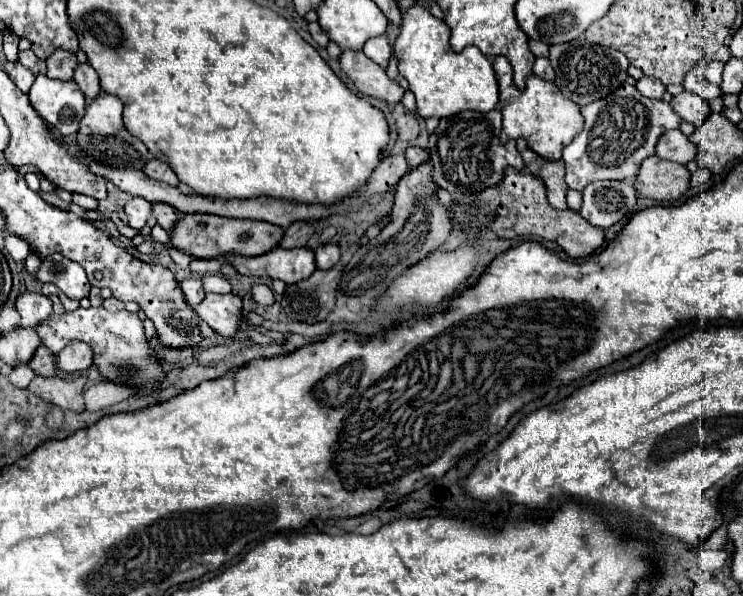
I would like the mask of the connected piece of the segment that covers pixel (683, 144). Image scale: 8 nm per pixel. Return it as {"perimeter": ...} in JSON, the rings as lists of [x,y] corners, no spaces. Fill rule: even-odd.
{"perimeter":[[[672,129],[666,131],[658,143],[656,143],[656,155],[668,161],[676,161],[686,165],[688,161],[696,159],[698,151],[694,147],[694,143],[690,143],[690,139],[680,131],[680,129]]]}

